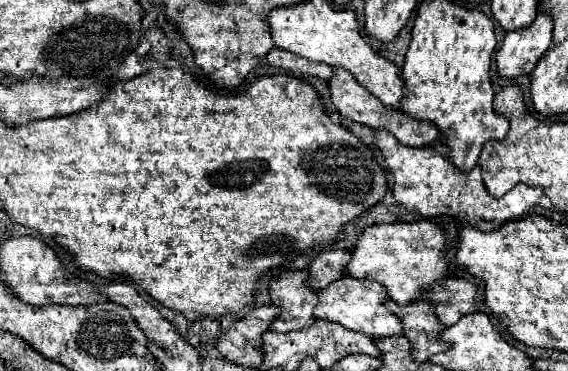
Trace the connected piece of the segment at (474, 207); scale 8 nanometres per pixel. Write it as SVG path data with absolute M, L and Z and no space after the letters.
M377 132L375 144L381 148L389 170L395 176L393 196L397 202L401 202L407 210L419 212L421 216L437 216L437 214L449 214L463 222L469 222L471 226L489 232L499 228L503 222L521 218L531 206L543 198L543 188L531 188L525 184L515 186L511 192L507 192L503 198L493 198L483 180L481 180L481 168L475 166L473 172L459 170L449 158L441 156L435 148L411 148L403 146L391 132Z

